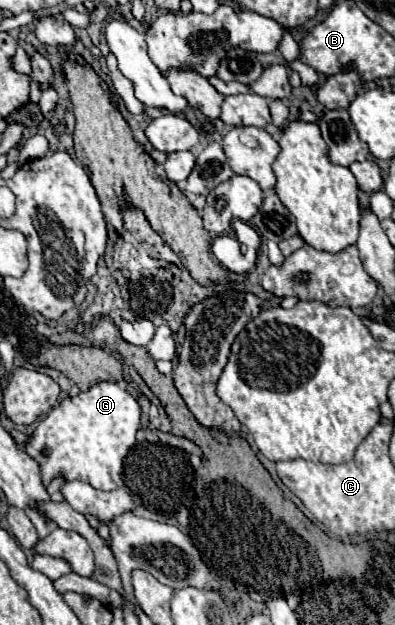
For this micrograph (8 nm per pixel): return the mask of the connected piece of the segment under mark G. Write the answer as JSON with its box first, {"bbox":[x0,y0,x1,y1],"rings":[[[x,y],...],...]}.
{"bbox":[21,382,141,490],"rings":[[[99,382],[87,392],[63,398],[47,416],[39,420],[21,450],[39,464],[45,486],[49,486],[55,476],[63,476],[67,482],[81,480],[99,490],[115,490],[123,486],[123,460],[131,446],[135,446],[135,434],[139,428],[141,408],[137,400],[117,382]]]}

